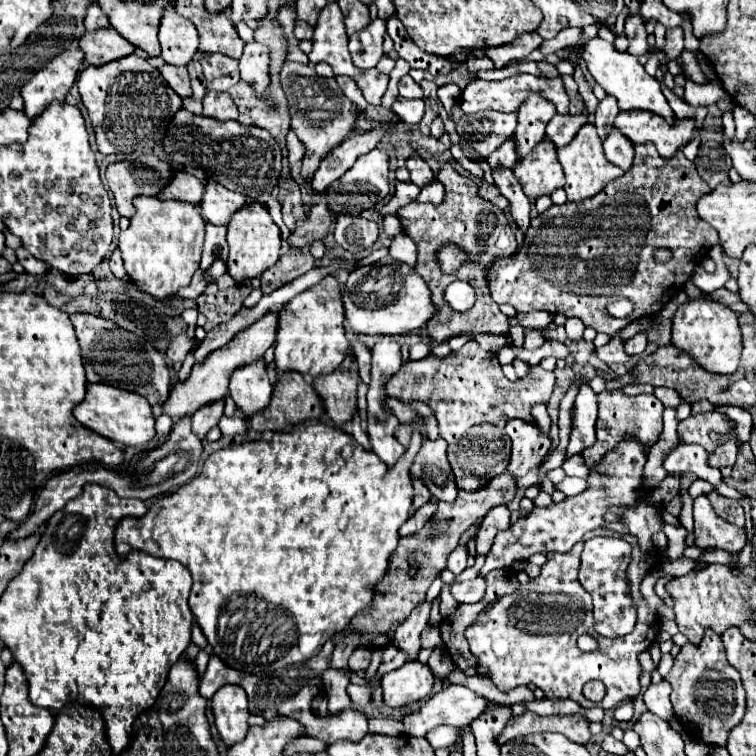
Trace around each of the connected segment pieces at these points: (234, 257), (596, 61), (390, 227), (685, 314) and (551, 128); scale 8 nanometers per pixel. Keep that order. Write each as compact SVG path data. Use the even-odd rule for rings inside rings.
M259 203L247 205L239 209L239 213L235 213L231 225L227 227L227 241L229 241L227 273L235 279L237 285L243 285L253 277L261 277L261 273L275 265L277 259L281 257L281 231L273 223L267 207Z
M599 37L591 39L585 47L581 47L581 57L585 59L593 79L605 89L607 95L613 95L617 99L617 105L621 111L629 111L629 109L651 111L655 115L661 115L669 125L673 125L675 113L671 111L671 107L669 107L669 103L661 91L659 81L643 69L643 65L637 61L637 57L611 49L611 43L607 43Z
M383 217L383 231L385 231L389 237L395 237L395 235L399 235L403 229L401 229L397 217Z
M691 299L689 303L677 307L671 331L671 345L687 353L703 371L717 375L735 373L741 355L741 329L737 323L737 313L733 313L727 305L711 299Z
M557 113L547 125L547 137L559 149L559 147L571 143L571 139L585 125L585 121L587 121L587 113L583 113L583 115L569 115L569 113L559 115Z

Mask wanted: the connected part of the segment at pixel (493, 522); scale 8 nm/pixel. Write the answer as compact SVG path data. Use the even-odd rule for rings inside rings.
M497 505L493 507L481 521L479 525L479 531L475 535L475 543L477 543L477 553L479 555L487 555L491 545L493 545L493 539L499 531L505 531L509 527L509 509L505 505Z

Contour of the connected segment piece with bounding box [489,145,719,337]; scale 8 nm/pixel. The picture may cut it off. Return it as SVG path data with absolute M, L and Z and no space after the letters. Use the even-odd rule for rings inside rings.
M637 145L635 147L635 165L623 175L629 177L627 181L635 183L667 183L661 187L651 187L651 189L627 189L621 185L615 189L609 185L603 189L603 193L591 197L591 205L587 201L575 203L565 203L565 205L553 205L545 213L537 215L531 219L531 227L525 235L525 245L515 253L513 257L499 259L491 265L489 269L489 289L493 295L495 303L509 303L513 305L519 313L527 311L549 311L549 313L565 313L567 317L577 317L583 321L585 327L593 327L599 333L615 335L623 327L627 327L631 321L639 317L649 317L649 315L659 315L665 303L675 299L687 279L693 275L693 271L699 267L701 259L707 257L709 249L717 245L717 233L715 229L705 223L697 215L697 199L707 195L711 189L709 185L699 177L695 165L679 151L671 161L663 161L659 157L655 145ZM657 249L669 249L673 257L665 263L655 259ZM629 299L633 303L633 313L617 319L607 313L607 305L613 301Z

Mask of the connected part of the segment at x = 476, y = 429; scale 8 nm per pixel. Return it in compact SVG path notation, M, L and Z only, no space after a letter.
M465 345L461 351L451 353L445 359L439 359L439 357L431 355L431 357L425 357L421 361L409 361L387 383L387 395L393 397L393 399L399 399L401 403L423 401L431 407L433 415L439 421L439 435L449 445L447 447L447 457L449 457L457 487L465 489L465 491L477 491L485 483L489 483L493 477L501 475L509 465L511 439L503 431L507 421L509 419L531 421L531 407L535 403L549 401L549 397L553 393L553 387L555 387L553 371L536 368L532 370L527 378L509 381L509 379L505 379L503 371L501 371L501 365L499 365L499 361L495 359L493 353L487 353L477 345Z

